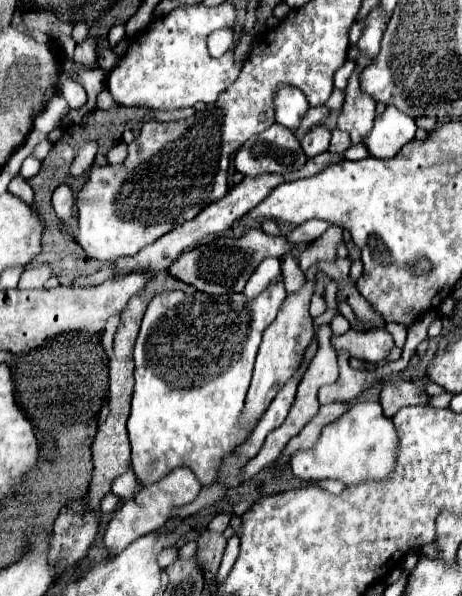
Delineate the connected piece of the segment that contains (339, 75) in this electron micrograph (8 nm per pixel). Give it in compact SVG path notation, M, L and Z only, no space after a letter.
M347 60L337 72L335 72L335 88L339 88L339 90L345 90L345 86L347 86L347 80L349 80L349 76L351 76L351 72L355 70L355 62L353 60Z

